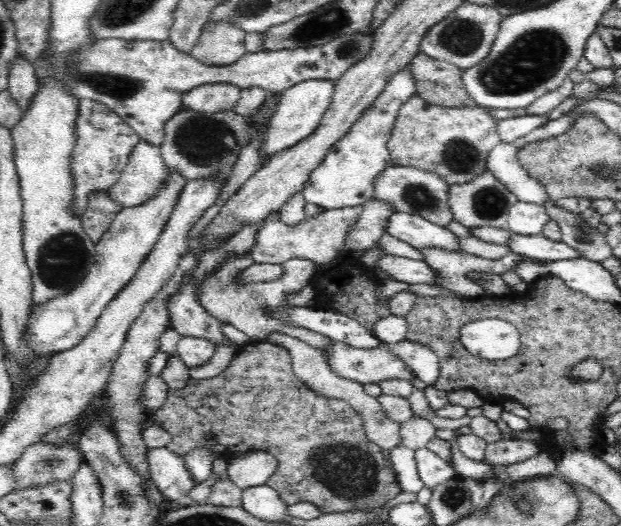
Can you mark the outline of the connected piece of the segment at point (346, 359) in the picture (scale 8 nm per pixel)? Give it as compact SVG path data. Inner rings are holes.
M332 339L332 345L324 354L334 373L363 384L414 377L408 364L392 354L384 343L374 349L358 349Z

